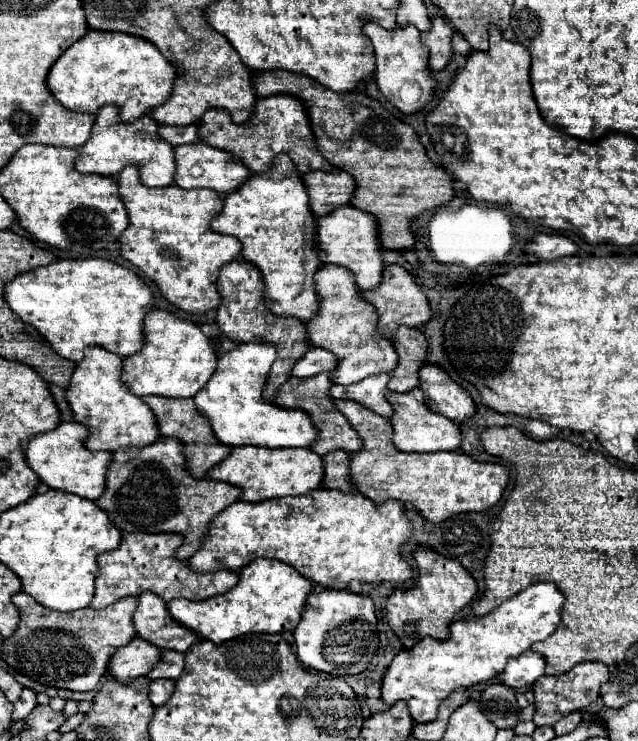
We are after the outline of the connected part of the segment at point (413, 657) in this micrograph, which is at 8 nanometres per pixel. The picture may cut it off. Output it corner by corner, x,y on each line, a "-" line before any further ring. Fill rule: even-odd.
537,582
525,590
521,590
519,594
511,596
509,600
505,600
501,606
497,606
493,612
489,612
487,616
481,618
467,618
467,620
457,620
453,622
451,628
451,638
449,640
431,640
429,636
423,638
419,644
415,644
409,650
401,650
393,662
389,664
389,668
383,674
383,682
381,682
381,700
387,706
393,706
395,702
403,700
407,702
407,708
411,712
411,718
417,724
427,724
431,720
435,720
437,716
437,708
441,704
443,698
447,698
451,692
461,690
461,688
471,688
479,682
491,680
493,676
501,674
507,660
515,658
519,654
523,654
525,650
531,648
531,644
545,640
547,636
551,636
555,632
555,626
561,620
561,608
563,606
563,594
551,584
551,582

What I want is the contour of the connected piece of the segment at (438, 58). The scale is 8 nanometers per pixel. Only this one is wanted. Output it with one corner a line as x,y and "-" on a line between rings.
433,18
431,32
421,36
421,42
431,50
429,66
433,72
439,72
449,64
449,60
453,56
453,46
451,46
453,32
455,30
449,22
445,22
443,18

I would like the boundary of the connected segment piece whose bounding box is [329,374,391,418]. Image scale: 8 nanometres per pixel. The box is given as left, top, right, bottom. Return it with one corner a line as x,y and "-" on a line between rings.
375,374
375,376
367,376
367,380
361,380
357,384
349,384
349,386
339,386
333,384
329,388
329,396
335,400
353,400
365,408
369,408
371,412
389,418
391,416
391,404
387,404
387,380
389,374

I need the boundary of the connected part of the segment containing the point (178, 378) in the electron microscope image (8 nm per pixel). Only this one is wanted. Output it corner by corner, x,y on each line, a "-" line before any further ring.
151,310
143,318
143,336
145,336
143,348
139,352
135,352
133,356
123,358
121,382
131,394
135,394
135,396
153,394
153,396
163,396
163,398
193,398
215,372
215,364
217,364
215,348
213,348
211,340
193,322
181,320
175,314
169,314
167,310

